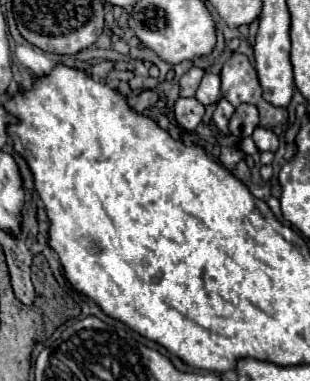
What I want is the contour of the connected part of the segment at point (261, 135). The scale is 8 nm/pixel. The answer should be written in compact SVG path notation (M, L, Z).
M258 127L258 129L252 133L252 139L254 139L254 143L256 143L256 147L258 147L260 151L272 151L272 153L278 151L280 141L278 141L276 133L270 131L270 129Z

